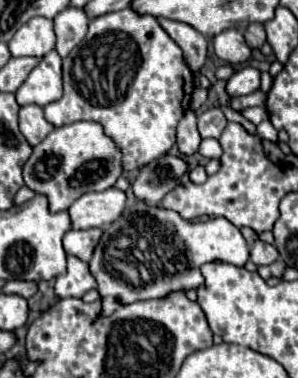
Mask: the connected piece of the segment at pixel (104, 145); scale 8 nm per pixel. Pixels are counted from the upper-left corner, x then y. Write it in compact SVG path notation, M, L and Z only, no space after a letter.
M74 122L54 128L26 160L24 184L36 194L44 194L50 202L50 212L68 210L74 200L86 192L100 192L114 186L122 174L122 160L116 144L104 134L98 122Z

